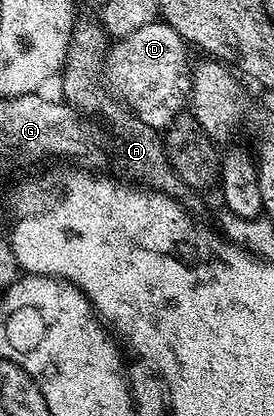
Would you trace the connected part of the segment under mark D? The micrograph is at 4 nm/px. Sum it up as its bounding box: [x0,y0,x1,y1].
[104,21,192,116]

